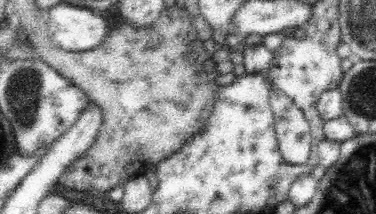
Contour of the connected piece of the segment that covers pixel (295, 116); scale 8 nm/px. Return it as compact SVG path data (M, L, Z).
M272 87L269 102L275 119L275 134L284 161L302 165L313 151L311 131L303 111L279 89Z

